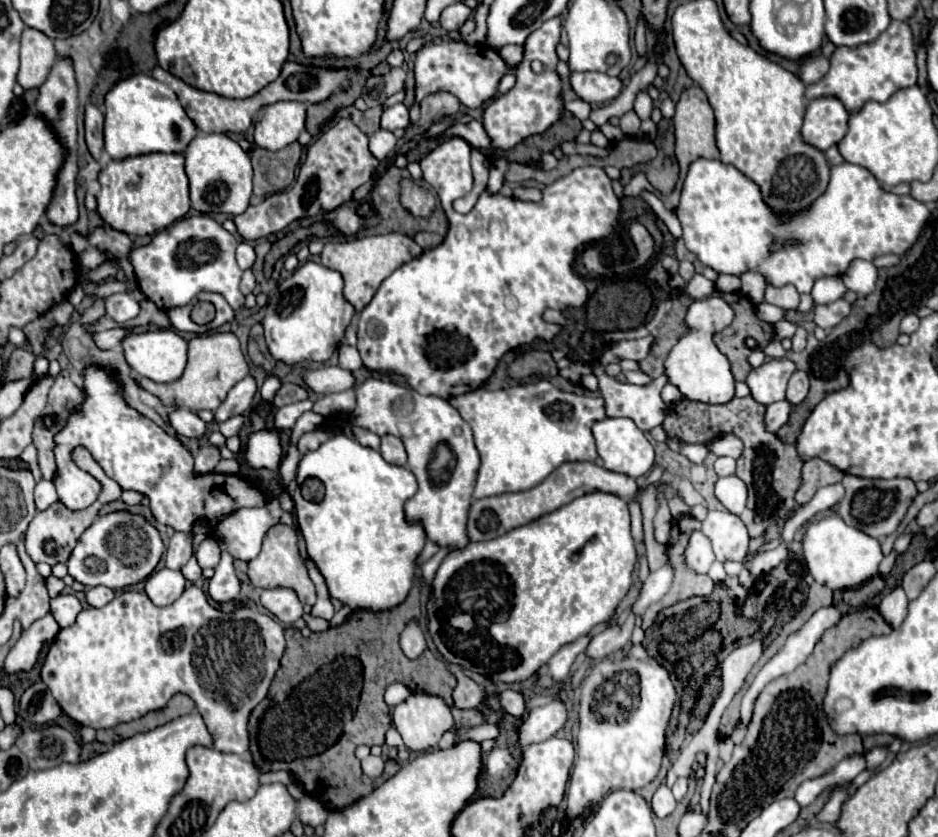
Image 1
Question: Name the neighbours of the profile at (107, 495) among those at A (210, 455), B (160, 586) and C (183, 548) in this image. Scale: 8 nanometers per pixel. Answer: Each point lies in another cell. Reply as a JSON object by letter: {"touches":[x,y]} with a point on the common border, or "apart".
{"A":"apart","B":"apart","C":"apart"}

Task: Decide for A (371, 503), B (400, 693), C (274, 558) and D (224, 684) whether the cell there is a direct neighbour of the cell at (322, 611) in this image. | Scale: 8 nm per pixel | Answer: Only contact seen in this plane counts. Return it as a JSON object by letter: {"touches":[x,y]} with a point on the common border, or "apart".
{"A":{"touches":[321,573]},"B":"apart","C":{"touches":[310,580]},"D":"apart"}

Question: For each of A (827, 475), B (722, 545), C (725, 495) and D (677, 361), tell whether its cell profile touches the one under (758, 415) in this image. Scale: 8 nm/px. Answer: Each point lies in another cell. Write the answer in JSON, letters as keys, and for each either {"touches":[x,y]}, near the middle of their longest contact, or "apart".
{"A":{"touches":[800,484]},"B":{"touches":[746,527]},"C":{"touches":[747,491]},"D":{"touches":[707,402]}}

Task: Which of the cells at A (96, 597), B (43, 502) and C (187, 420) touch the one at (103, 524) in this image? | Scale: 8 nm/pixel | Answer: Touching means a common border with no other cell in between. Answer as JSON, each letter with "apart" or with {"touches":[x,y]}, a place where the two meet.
{"A":{"touches":[104,586]},"B":"apart","C":"apart"}

